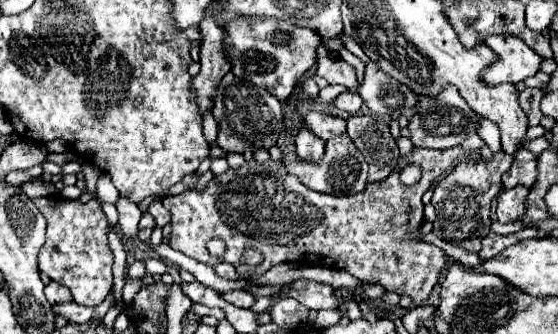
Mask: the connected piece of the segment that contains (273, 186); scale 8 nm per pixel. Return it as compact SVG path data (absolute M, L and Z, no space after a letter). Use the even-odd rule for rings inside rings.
M470 134L466 146L454 150L414 148L412 154L398 160L394 174L390 174L386 182L372 182L362 194L354 196L326 196L314 192L288 174L284 162L258 162L252 158L236 170L228 168L214 176L204 190L186 190L162 200L172 214L170 246L208 266L230 262L242 278L260 276L280 262L340 268L362 282L378 282L388 292L406 294L412 298L414 306L418 306L426 302L446 264L440 248L416 240L424 218L422 196L464 152L482 160L492 158L490 148L478 134ZM408 164L418 164L422 168L422 178L414 186L400 182L400 174ZM212 238L224 240L224 256L216 258L208 252L206 242ZM246 250L262 252L264 262L248 266L242 260Z

